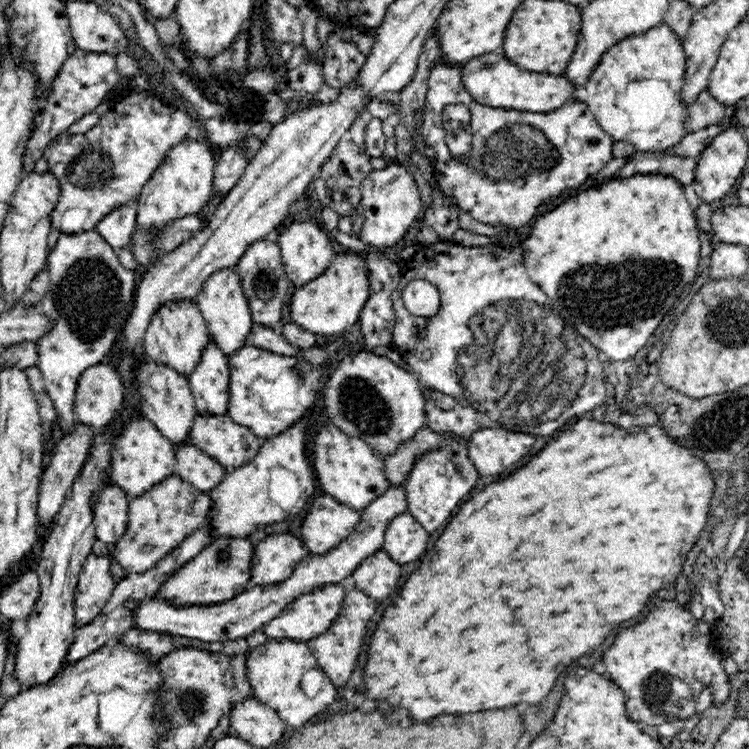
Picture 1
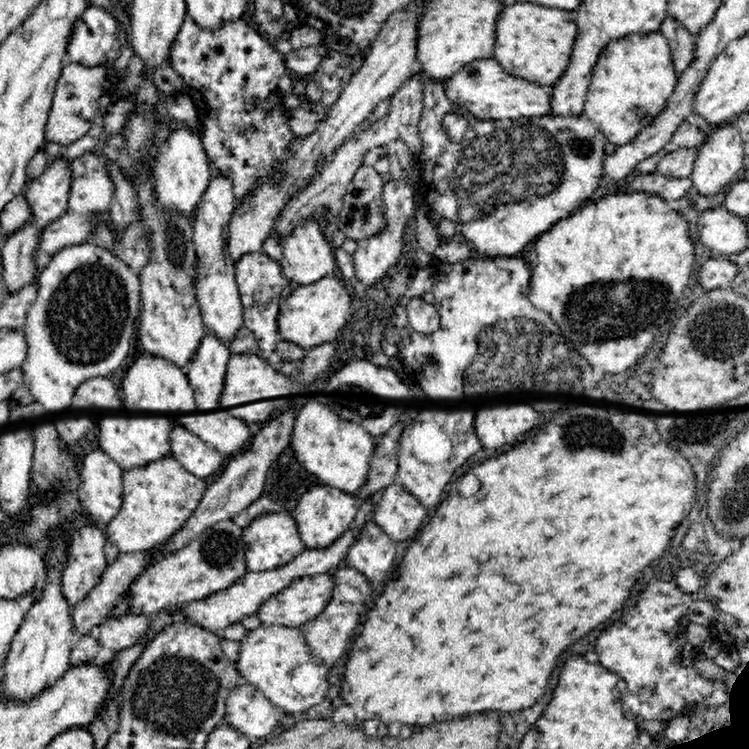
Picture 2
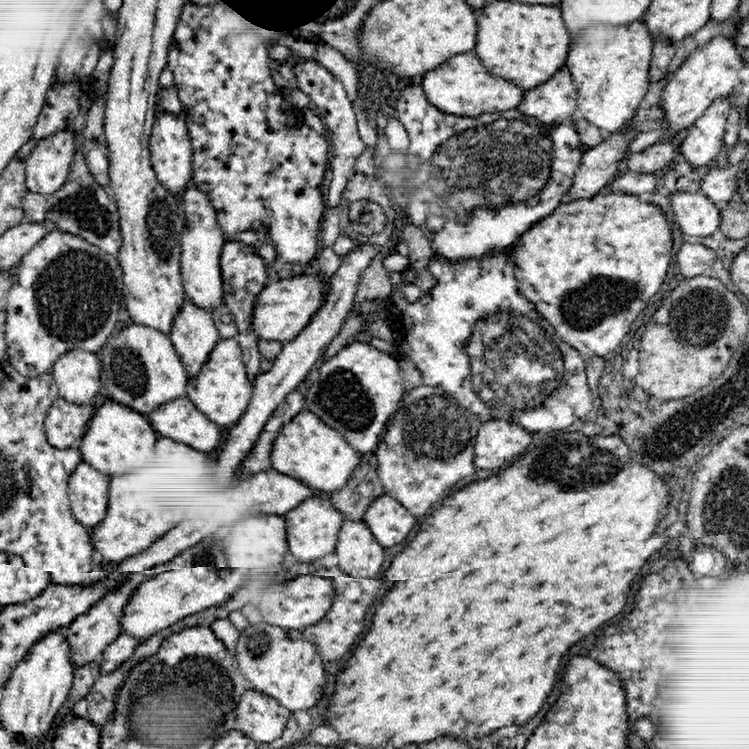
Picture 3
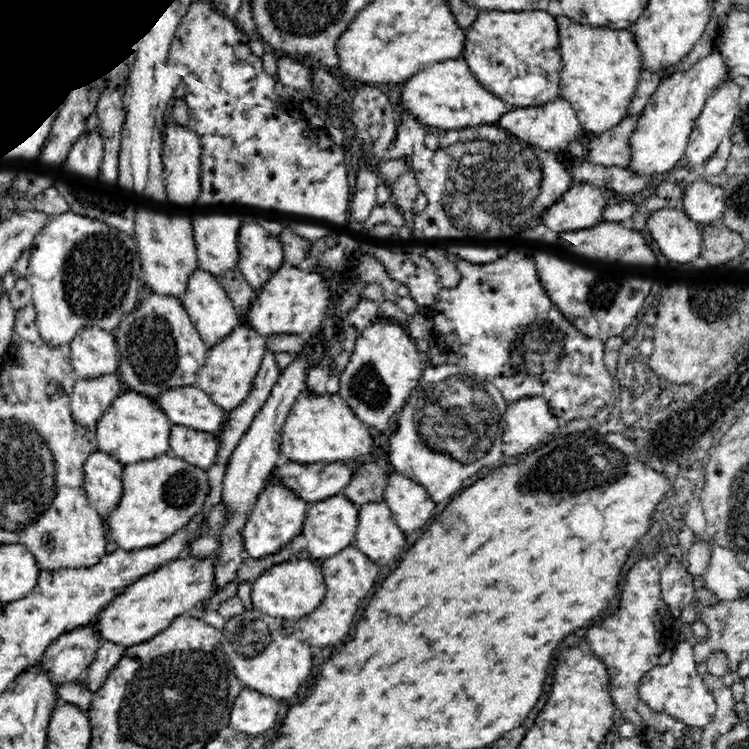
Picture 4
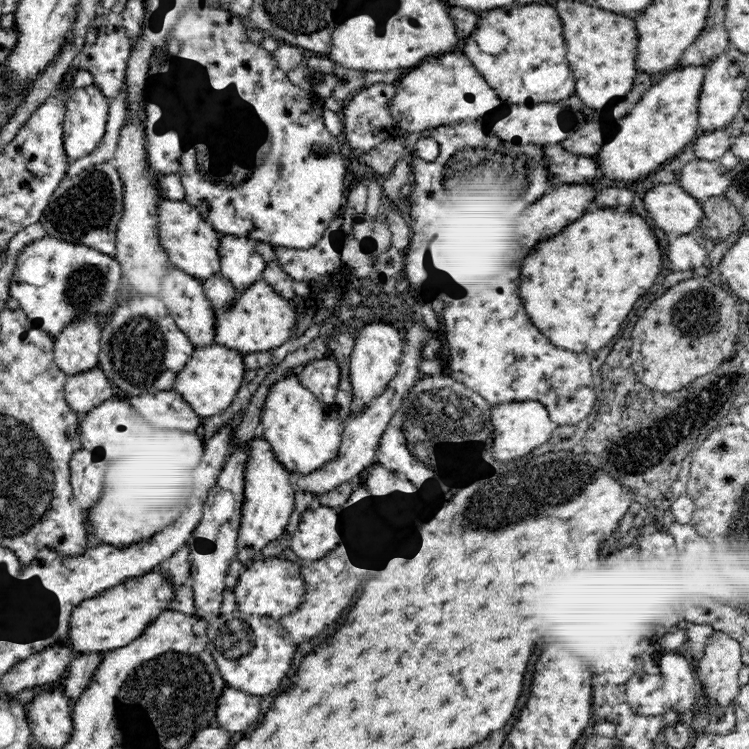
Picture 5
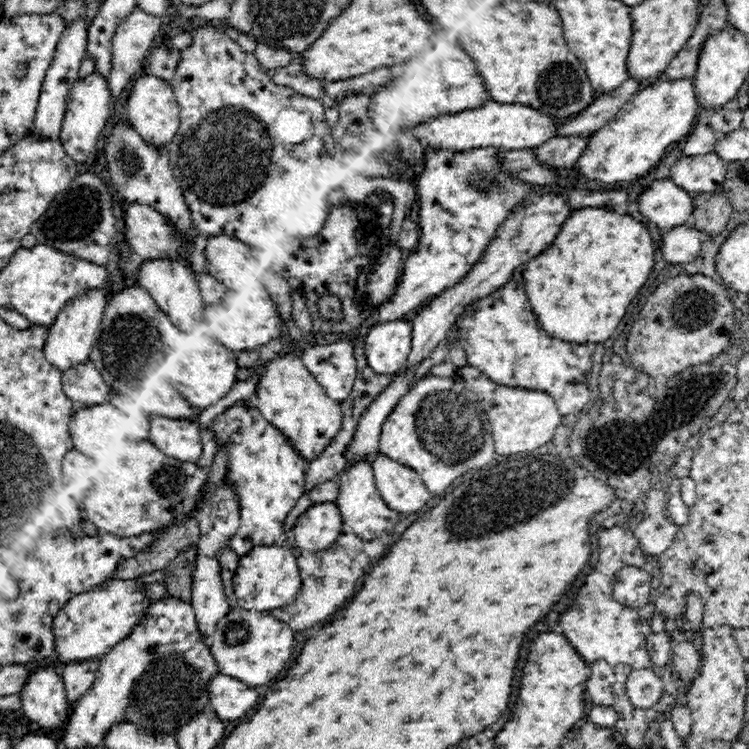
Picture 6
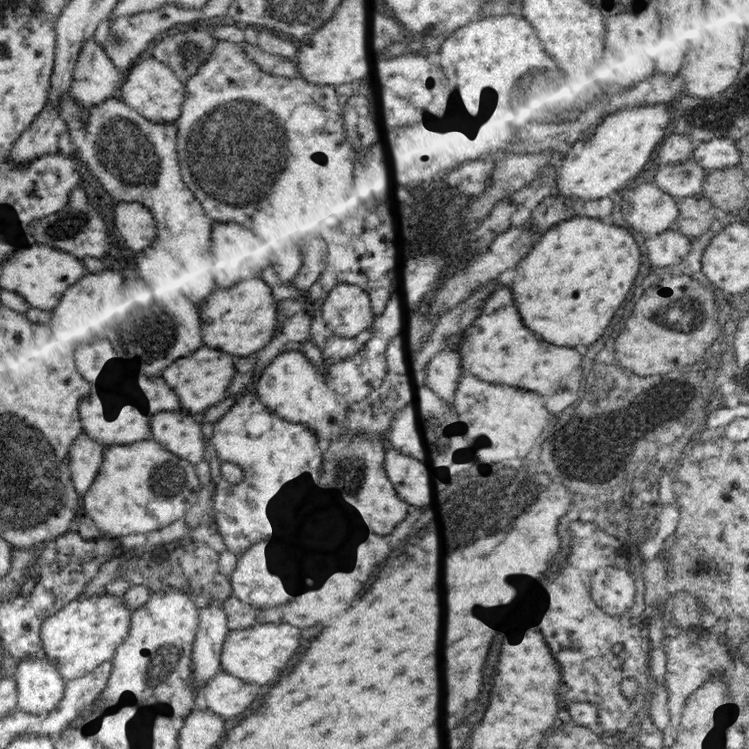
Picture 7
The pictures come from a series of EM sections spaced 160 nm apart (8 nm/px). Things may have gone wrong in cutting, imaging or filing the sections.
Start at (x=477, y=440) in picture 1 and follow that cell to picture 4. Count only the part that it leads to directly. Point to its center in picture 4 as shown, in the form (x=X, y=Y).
(x=528, y=423)

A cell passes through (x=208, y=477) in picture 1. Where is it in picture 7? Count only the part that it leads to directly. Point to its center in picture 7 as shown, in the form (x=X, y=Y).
(x=179, y=432)

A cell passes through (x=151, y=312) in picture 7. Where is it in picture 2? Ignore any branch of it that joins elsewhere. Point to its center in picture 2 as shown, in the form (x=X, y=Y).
(x=159, y=395)

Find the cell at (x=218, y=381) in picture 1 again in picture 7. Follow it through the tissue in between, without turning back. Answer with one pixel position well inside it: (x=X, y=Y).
(x=135, y=159)

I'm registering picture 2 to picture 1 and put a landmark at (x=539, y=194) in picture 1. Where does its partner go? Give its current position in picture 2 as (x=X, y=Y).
(x=539, y=204)

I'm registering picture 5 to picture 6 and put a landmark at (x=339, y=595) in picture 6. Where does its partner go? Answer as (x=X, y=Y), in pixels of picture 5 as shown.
(x=334, y=601)

